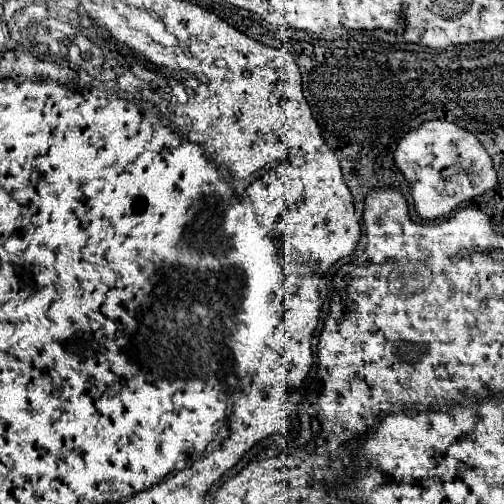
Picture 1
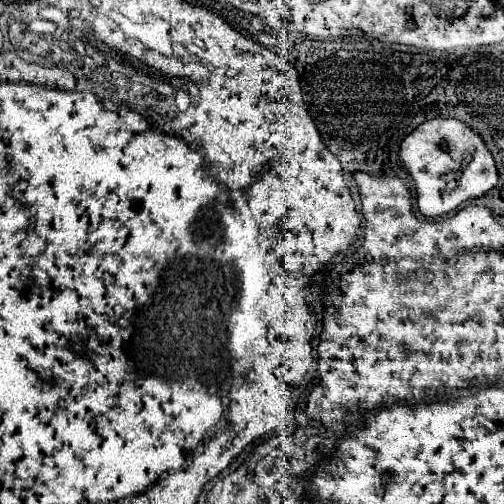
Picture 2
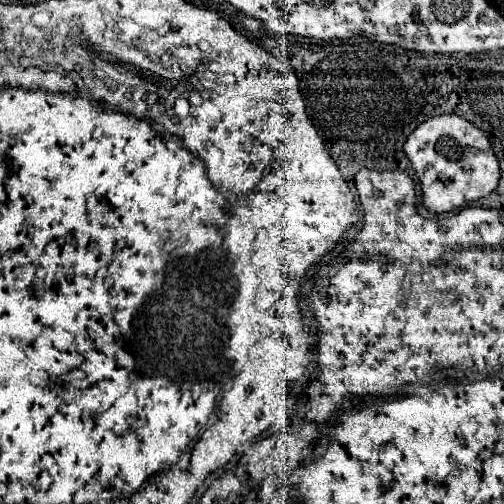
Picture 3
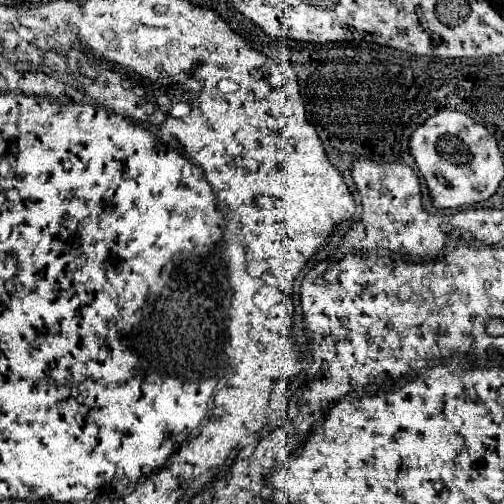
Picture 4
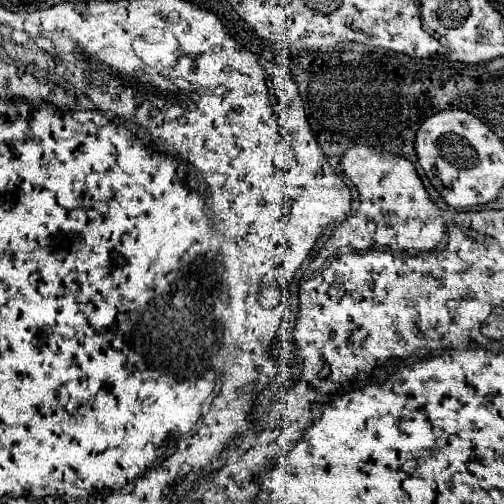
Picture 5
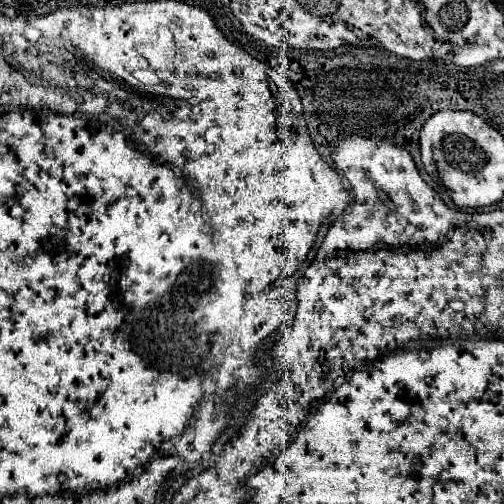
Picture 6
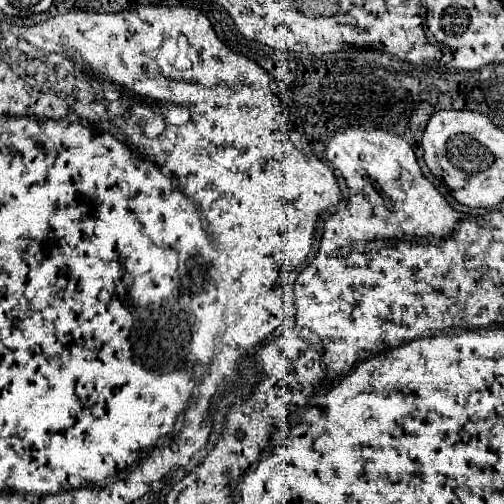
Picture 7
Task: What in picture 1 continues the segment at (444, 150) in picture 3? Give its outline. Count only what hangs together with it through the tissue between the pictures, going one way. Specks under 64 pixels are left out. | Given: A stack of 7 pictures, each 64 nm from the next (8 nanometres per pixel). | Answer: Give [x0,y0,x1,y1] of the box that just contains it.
[394,120,498,220]

